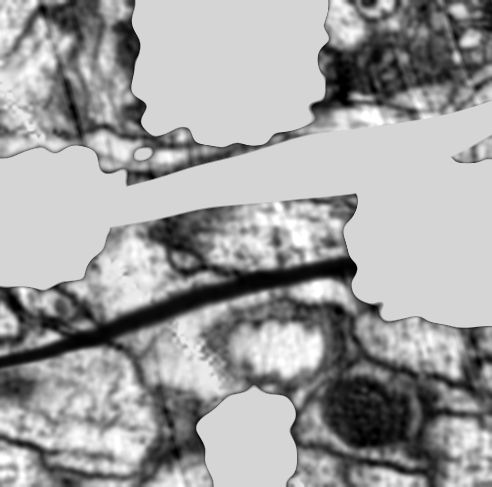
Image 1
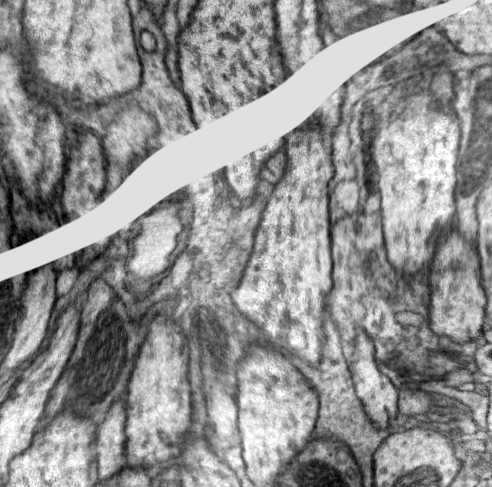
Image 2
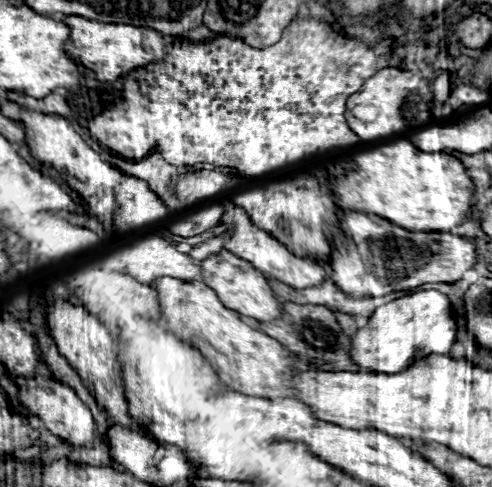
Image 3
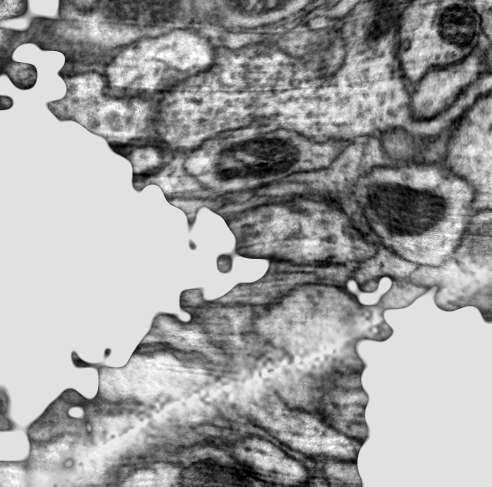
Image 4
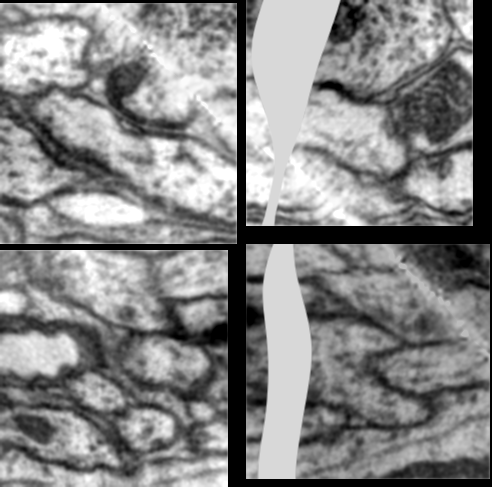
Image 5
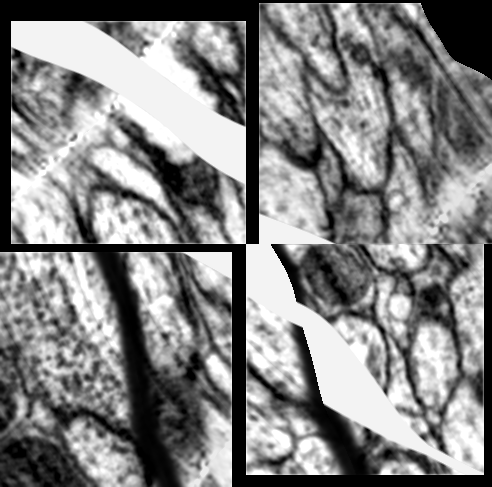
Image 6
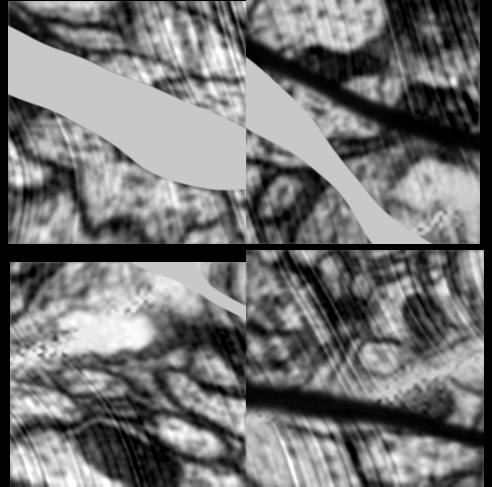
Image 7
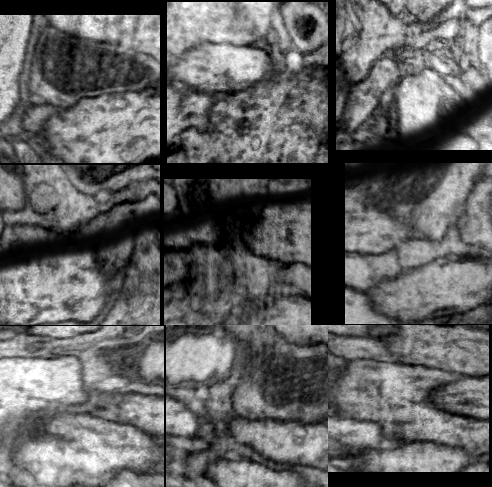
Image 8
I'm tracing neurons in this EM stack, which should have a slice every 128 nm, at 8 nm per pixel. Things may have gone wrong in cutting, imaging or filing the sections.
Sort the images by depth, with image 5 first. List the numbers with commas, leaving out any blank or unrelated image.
5, 3, 6, 4, 7, 8, 2, 1

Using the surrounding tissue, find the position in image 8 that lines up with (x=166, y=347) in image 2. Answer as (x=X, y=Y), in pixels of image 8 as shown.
(x=298, y=324)

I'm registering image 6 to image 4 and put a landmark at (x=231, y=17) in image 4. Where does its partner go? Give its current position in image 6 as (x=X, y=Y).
(x=9, y=405)

